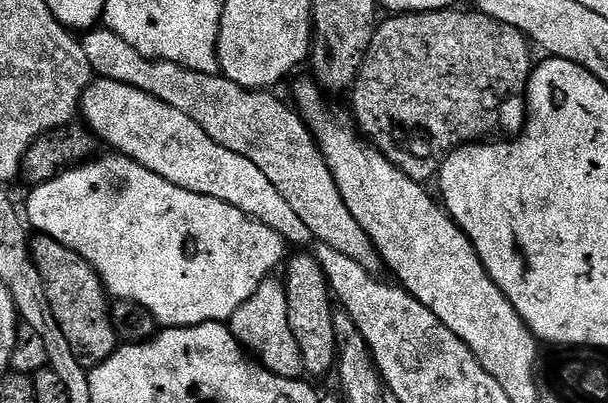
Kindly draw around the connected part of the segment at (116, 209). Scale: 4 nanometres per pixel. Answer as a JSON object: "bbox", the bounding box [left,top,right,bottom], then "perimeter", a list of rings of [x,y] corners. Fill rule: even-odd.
{"bbox":[25,156,277,327],"perimeter":[[[110,156],[111,158],[96,157],[94,160],[66,170],[61,176],[49,180],[45,184],[34,187],[27,198],[27,210],[25,206],[25,218],[38,233],[48,234],[53,240],[65,244],[65,248],[73,248],[85,260],[89,260],[91,267],[97,272],[97,276],[103,281],[103,289],[112,299],[123,299],[135,302],[148,310],[160,327],[196,326],[206,322],[226,323],[257,292],[257,288],[266,278],[272,277],[271,270],[271,241],[276,241],[277,235],[273,233],[264,222],[258,222],[250,218],[241,208],[233,208],[233,204],[225,204],[225,200],[213,200],[213,196],[201,196],[197,192],[189,192],[185,188],[177,188],[177,184],[169,184],[161,176],[149,172],[141,164],[137,164],[131,158],[122,156]]]}

